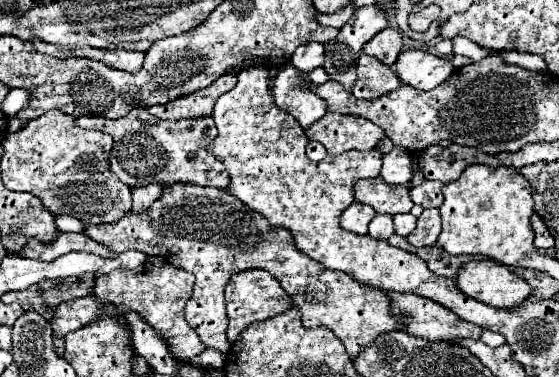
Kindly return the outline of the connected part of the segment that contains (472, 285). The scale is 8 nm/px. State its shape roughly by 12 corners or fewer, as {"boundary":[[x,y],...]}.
{"boundary":[[494,260],[458,270],[456,288],[488,306],[514,308],[530,286]]}

